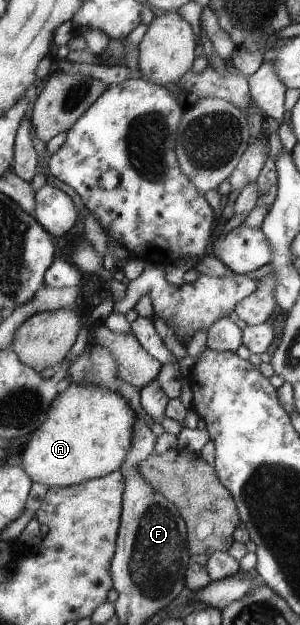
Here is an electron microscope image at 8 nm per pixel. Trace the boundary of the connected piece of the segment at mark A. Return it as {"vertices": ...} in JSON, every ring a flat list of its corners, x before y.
{"vertices":[[68,381,64,391,57,393,45,413,43,422,32,431,22,452,20,465,32,482,49,487,76,485,90,478,99,478,118,470,133,445,134,411,118,390,100,384,79,384]]}

